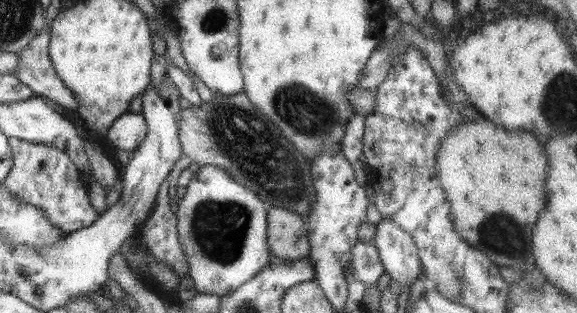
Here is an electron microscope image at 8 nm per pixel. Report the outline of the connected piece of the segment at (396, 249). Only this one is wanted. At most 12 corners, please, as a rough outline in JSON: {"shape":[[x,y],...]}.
{"shape":[[386,217],[372,243],[404,296],[420,274],[414,240]]}

